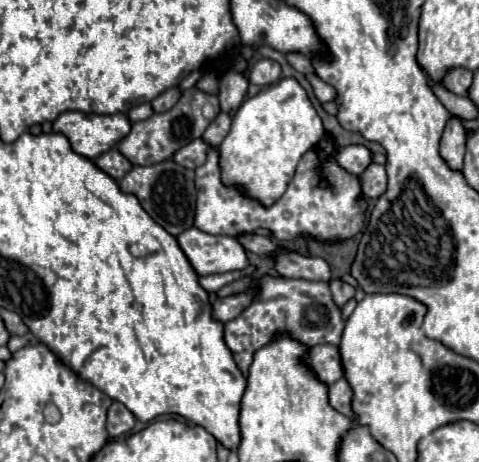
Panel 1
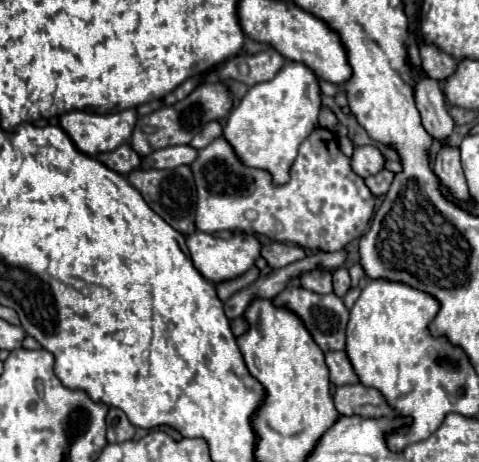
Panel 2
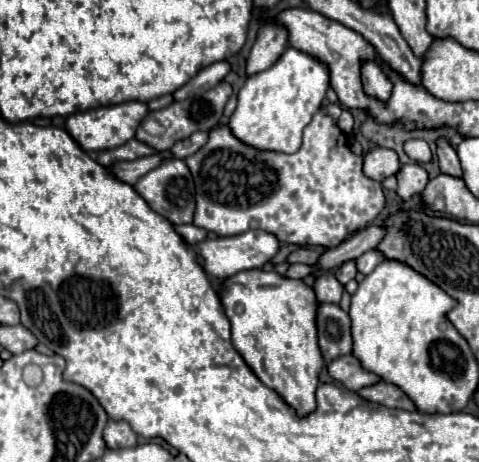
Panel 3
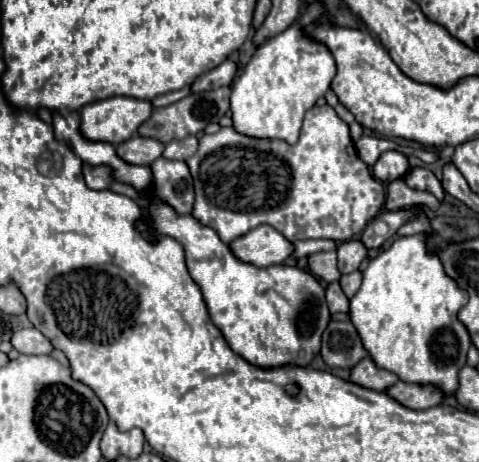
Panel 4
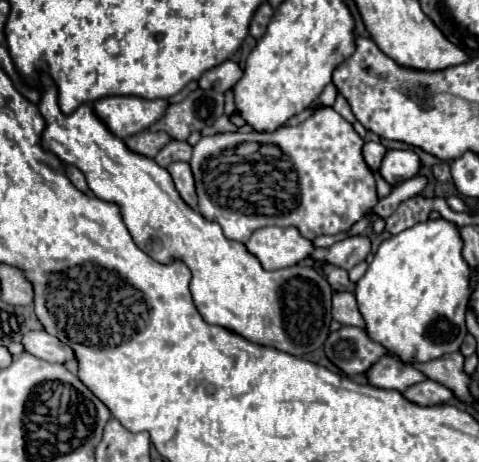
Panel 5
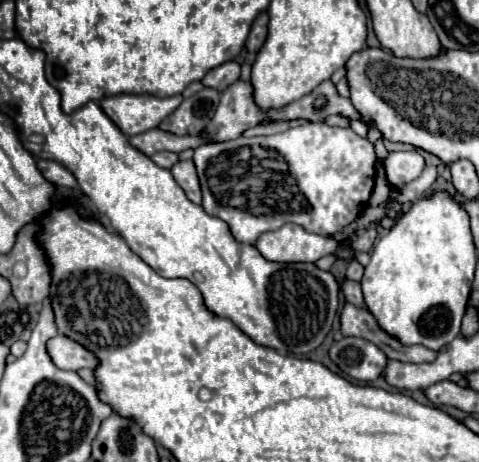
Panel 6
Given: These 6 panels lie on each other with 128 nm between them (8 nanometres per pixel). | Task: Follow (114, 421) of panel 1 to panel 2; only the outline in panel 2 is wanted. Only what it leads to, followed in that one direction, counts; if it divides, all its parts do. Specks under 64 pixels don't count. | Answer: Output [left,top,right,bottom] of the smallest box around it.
[106,408,136,442]

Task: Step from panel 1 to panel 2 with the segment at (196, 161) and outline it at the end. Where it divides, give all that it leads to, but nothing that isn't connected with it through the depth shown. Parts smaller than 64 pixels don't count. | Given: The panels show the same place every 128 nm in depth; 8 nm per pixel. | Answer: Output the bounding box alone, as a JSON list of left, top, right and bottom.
[142,144,198,168]

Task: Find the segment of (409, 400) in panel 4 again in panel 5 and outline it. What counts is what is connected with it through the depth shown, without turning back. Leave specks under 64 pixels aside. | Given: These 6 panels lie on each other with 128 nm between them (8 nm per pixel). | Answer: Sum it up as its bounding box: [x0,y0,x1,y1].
[404,380,452,406]

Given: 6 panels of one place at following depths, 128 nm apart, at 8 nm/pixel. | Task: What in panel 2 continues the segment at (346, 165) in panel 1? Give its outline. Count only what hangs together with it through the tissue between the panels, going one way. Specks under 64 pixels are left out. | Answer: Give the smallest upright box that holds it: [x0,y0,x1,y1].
[350,146,384,178]

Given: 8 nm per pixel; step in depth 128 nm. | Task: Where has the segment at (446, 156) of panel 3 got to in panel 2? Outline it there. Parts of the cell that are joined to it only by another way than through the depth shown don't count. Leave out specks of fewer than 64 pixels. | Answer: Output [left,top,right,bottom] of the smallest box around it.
[416,76,454,140]

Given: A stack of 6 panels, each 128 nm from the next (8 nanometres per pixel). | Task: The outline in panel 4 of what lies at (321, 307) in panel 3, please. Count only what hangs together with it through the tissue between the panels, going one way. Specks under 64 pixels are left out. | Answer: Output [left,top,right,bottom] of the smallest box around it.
[322,320,368,368]

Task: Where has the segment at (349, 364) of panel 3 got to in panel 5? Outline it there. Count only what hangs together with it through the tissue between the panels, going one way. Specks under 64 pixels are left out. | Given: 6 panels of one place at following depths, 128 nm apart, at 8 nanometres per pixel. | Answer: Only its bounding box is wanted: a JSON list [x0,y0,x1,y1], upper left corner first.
[366,356,426,392]

